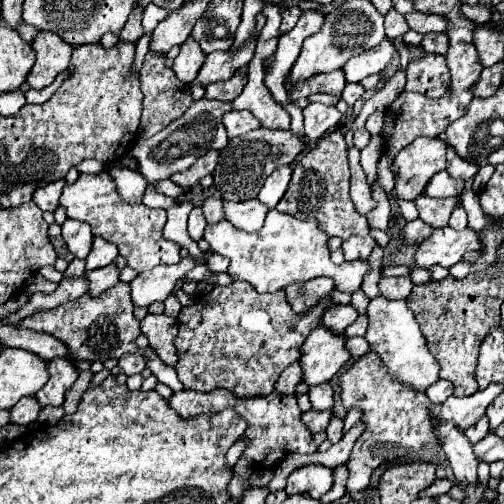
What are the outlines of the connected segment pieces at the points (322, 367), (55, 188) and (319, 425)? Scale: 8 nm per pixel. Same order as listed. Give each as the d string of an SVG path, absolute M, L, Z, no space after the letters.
M321 324L309 334L299 360L303 366L303 380L309 386L329 382L343 366L349 364L351 352L345 342L345 334L335 334Z
M59 180L59 182L51 182L51 184L45 184L41 188L37 188L33 192L33 202L45 212L45 210L57 210L59 206L59 196L61 196L61 190L65 186L65 180Z
M331 408L331 410L323 410L323 412L319 412L319 410L309 410L309 412L303 412L301 418L303 418L303 422L307 424L307 428L311 430L311 434L317 434L317 432L321 432L321 430L327 428L331 416L333 416L333 408Z

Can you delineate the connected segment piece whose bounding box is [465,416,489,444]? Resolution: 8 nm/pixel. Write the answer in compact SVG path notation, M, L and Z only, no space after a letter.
M483 416L477 424L473 424L471 428L467 428L467 432L465 432L465 436L467 436L473 444L477 444L479 440L483 440L487 434L489 434L489 420L487 420L487 416Z

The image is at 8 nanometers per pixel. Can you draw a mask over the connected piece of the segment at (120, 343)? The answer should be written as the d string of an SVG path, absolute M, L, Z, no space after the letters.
M119 282L115 288L109 288L97 298L81 296L75 302L61 304L53 310L37 312L21 322L21 328L35 330L35 332L47 332L61 342L67 344L71 354L77 360L99 360L105 362L109 358L121 358L123 354L137 352L135 338L139 336L139 320L133 316L133 304L129 298L129 284Z

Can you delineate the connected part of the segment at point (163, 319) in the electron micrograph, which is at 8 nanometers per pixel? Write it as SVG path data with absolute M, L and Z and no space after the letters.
M147 314L141 320L141 334L149 340L149 346L157 352L157 356L169 364L175 366L177 356L175 356L175 336L179 332L179 322L177 318L165 316L165 314Z

